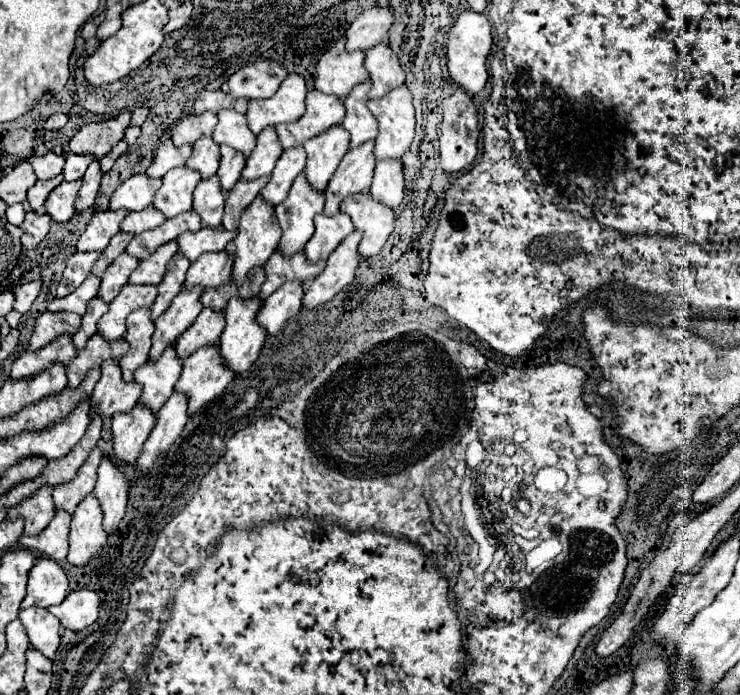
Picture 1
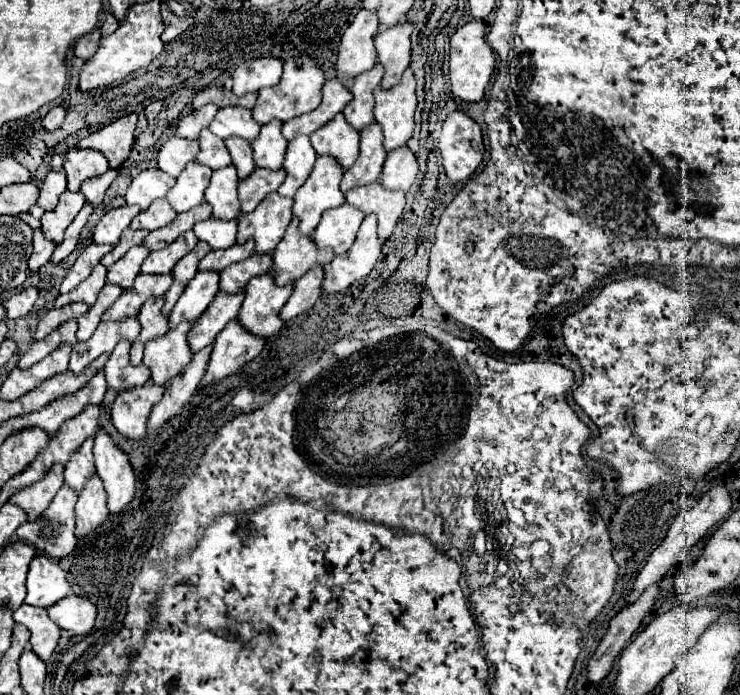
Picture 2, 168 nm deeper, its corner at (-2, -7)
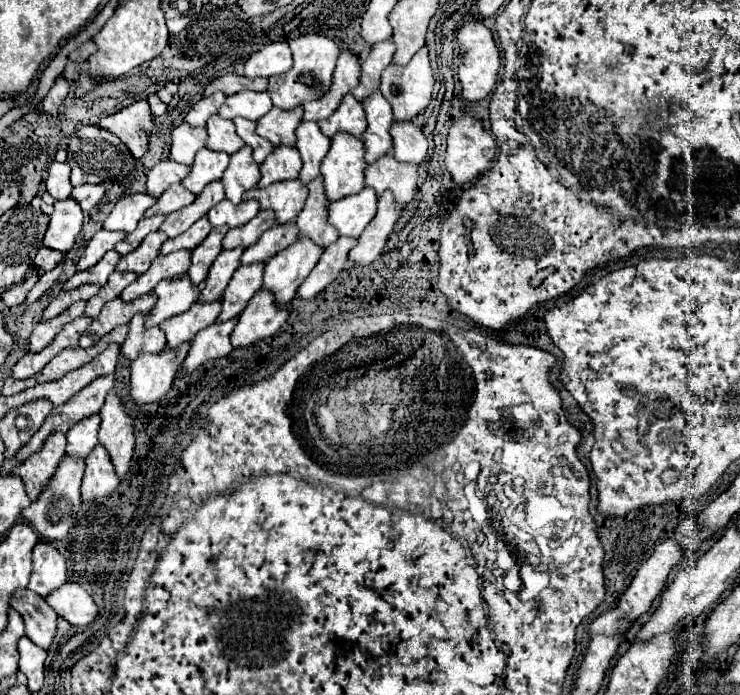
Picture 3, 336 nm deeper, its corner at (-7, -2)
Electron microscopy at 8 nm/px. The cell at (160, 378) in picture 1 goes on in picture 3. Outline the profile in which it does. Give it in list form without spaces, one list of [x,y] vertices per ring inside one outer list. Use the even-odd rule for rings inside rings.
[[[222,300],[214,302],[194,302],[190,310],[186,310],[180,316],[172,316],[160,324],[160,328],[166,332],[168,346],[176,348],[182,342],[190,342],[202,326],[208,326],[216,322],[218,314],[222,310]]]

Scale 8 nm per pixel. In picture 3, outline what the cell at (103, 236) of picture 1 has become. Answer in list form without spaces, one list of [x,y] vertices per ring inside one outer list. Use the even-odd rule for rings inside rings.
[[[130,194],[130,196],[122,196],[114,210],[110,212],[110,216],[104,222],[106,230],[124,230],[124,232],[132,232],[136,228],[136,224],[140,222],[140,218],[144,216],[144,212],[156,202],[156,198],[152,198],[150,194]]]

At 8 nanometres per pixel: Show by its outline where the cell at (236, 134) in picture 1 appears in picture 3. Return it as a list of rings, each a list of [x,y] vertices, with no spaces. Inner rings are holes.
[[[242,90],[238,94],[232,94],[226,98],[226,102],[220,108],[220,114],[224,118],[248,118],[248,120],[260,120],[260,116],[268,114],[272,108],[272,100],[268,92],[252,92],[252,90]]]

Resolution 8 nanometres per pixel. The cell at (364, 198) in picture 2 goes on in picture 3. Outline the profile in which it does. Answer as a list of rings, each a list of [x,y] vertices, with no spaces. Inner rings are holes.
[[[384,154],[366,168],[366,186],[378,190],[378,196],[384,190],[392,190],[396,204],[404,206],[416,194],[416,164],[398,162],[392,154]]]

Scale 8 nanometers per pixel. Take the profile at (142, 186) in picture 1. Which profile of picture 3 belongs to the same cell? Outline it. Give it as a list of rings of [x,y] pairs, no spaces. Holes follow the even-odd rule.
[[[160,160],[150,172],[148,172],[148,194],[158,198],[162,194],[162,190],[166,190],[170,184],[182,182],[186,176],[190,174],[190,166],[178,164],[174,160]]]

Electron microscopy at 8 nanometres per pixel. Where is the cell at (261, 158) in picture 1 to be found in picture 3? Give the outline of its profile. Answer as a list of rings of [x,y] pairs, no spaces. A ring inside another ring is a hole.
[[[296,106],[292,110],[282,110],[282,108],[272,108],[266,116],[258,120],[256,132],[262,138],[268,138],[274,146],[280,144],[296,144],[294,130],[302,122],[302,106]]]

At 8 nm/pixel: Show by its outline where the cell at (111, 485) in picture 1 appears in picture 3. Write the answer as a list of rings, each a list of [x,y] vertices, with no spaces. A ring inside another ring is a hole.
[[[108,392],[100,418],[102,424],[98,440],[110,452],[116,474],[122,478],[130,468],[130,458],[134,452],[134,422],[116,392]]]

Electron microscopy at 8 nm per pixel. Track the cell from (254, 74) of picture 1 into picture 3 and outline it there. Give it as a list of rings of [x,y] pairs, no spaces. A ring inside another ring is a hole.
[[[272,42],[264,46],[262,50],[254,52],[246,60],[246,76],[256,78],[256,76],[276,76],[284,74],[292,66],[292,54],[288,48],[288,42]]]

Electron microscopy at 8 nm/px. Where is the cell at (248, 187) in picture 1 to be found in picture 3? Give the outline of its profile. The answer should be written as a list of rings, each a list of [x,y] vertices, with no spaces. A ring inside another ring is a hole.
[[[284,144],[274,148],[274,152],[260,166],[260,172],[262,172],[262,178],[258,182],[260,188],[272,182],[298,178],[302,170],[302,158],[300,158],[300,152],[296,152],[294,148],[296,146],[284,146]]]

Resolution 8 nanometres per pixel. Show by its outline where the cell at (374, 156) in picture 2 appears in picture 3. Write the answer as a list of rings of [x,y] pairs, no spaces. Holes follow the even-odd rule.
[[[374,90],[362,104],[368,116],[368,128],[364,132],[364,146],[366,146],[366,162],[370,164],[372,160],[392,150],[392,136],[388,134],[388,130],[394,118],[392,118],[392,106],[380,94],[380,90]]]

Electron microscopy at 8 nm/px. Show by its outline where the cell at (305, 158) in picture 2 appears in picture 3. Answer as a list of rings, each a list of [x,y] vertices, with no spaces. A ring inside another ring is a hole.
[[[300,122],[296,128],[296,148],[300,150],[304,162],[300,180],[308,184],[312,178],[320,176],[320,164],[330,150],[330,138],[320,132],[318,122]]]

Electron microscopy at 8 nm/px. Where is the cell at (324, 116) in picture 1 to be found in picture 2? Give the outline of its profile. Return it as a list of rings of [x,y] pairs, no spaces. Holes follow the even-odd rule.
[[[337,79],[327,81],[323,87],[321,105],[315,111],[303,115],[301,119],[287,121],[283,125],[283,137],[287,141],[291,141],[297,135],[311,135],[313,131],[327,125],[337,113],[343,113],[343,109],[347,107],[349,101],[351,101],[351,91],[345,85],[341,85]]]

